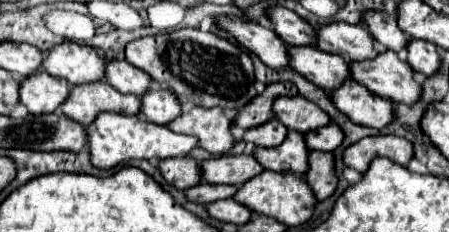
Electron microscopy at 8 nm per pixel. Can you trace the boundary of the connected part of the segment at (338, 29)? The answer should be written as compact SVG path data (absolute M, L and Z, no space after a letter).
M330 22L318 30L318 48L330 54L342 56L346 62L362 62L378 54L374 38L356 24Z

